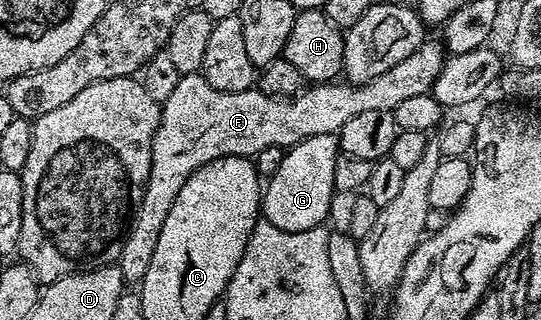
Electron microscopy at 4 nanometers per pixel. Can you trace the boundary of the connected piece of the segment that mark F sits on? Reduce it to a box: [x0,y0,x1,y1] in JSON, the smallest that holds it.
[118,39,445,283]

